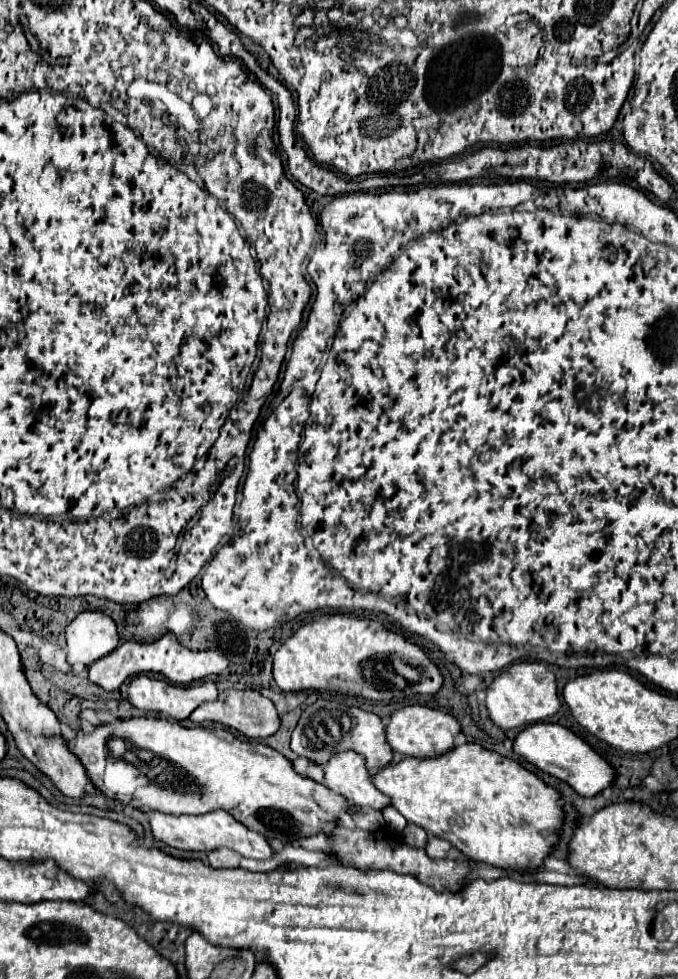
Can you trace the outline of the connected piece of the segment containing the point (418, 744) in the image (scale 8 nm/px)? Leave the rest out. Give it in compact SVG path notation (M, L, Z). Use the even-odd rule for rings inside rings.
M407 706L397 710L391 716L391 722L387 726L387 740L393 746L395 752L411 758L433 758L433 756L443 756L455 748L455 736L461 732L461 726L457 718L451 714L431 710L425 706Z

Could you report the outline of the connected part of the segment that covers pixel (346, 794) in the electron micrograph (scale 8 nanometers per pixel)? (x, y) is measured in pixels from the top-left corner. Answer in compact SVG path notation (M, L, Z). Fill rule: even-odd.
M357 752L335 754L329 764L325 764L325 780L333 792L357 808L383 810L391 804L389 798L373 786L365 758Z

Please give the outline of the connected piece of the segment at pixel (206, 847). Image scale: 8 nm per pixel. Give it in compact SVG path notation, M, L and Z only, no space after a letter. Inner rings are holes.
M215 810L215 812L199 814L199 816L169 816L169 814L161 814L161 812L147 812L147 820L151 826L153 838L171 848L177 848L177 850L209 852L209 850L227 846L227 848L239 852L241 856L255 858L255 860L265 860L265 858L273 856L271 846L267 844L267 840L261 834L241 826L241 822L237 822L233 816L225 814L225 810Z

